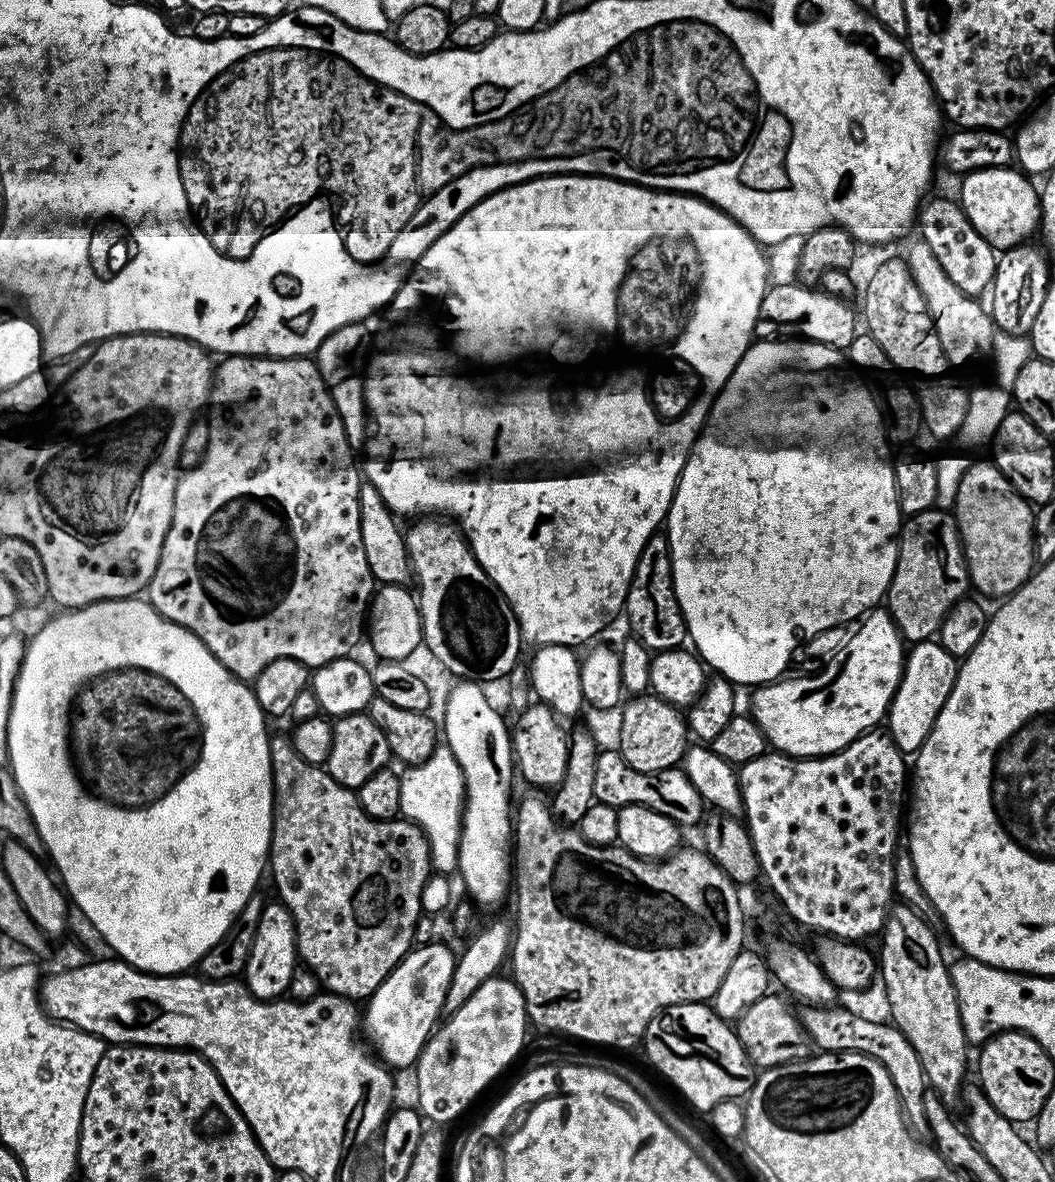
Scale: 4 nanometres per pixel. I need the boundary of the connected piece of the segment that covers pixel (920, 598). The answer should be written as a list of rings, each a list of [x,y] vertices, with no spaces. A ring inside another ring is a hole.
[[[935,506],[911,513],[898,533],[896,569],[886,593],[886,610],[891,614],[901,637],[908,642],[933,639],[939,633],[940,623],[948,615],[949,607],[961,599],[969,588],[968,565],[964,562],[964,546],[956,531],[955,515]]]

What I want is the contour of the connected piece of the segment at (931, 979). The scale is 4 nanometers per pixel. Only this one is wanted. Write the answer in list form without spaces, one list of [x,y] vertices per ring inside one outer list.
[[[895,904],[889,909],[885,927],[882,932],[883,946],[878,957],[878,974],[886,990],[886,1002],[890,1010],[891,1023],[914,1047],[919,1054],[920,1064],[929,1085],[947,1104],[954,1103],[960,1090],[960,1084],[966,1072],[968,1056],[968,1039],[961,1026],[960,1004],[957,1002],[957,992],[953,988],[952,975],[947,961],[942,956],[940,946],[931,928],[910,908]]]

